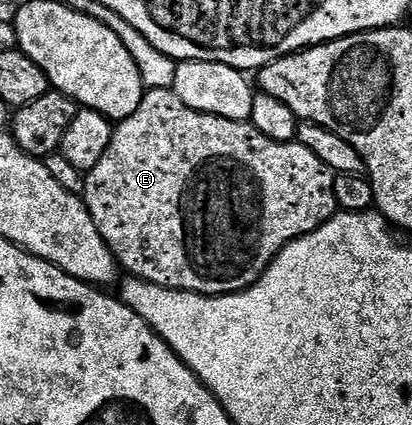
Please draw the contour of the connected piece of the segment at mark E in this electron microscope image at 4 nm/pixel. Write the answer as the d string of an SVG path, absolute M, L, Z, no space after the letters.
M151 89L143 92L140 107L136 107L136 111L132 115L128 115L123 121L119 121L114 125L112 143L108 143L108 151L104 151L100 163L96 163L96 167L92 167L89 173L86 174L86 192L84 194L84 200L88 207L88 211L92 215L92 219L96 223L96 227L100 231L100 235L106 240L106 245L114 252L114 257L118 260L119 266L121 266L127 274L138 277L142 281L147 281L153 285L159 285L165 289L183 289L189 293L221 295L223 293L241 293L242 290L248 288L248 286L255 285L255 283L257 283L262 277L262 272L273 263L276 259L276 255L280 255L280 251L284 247L288 247L296 239L300 239L304 235L316 231L325 221L330 220L335 213L339 212L339 207L336 203L336 191L334 190L335 176L336 174L334 170L329 169L319 157L312 155L312 151L308 151L308 147L299 145L297 140L273 141L272 139L268 139L268 135L260 135L260 131L256 131L256 127L250 124L249 121L233 121L232 119L217 117L211 113L201 113L200 111L196 111L192 107L185 105L185 103L174 94L173 89Z

